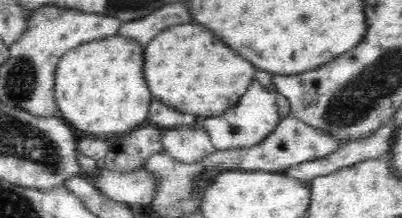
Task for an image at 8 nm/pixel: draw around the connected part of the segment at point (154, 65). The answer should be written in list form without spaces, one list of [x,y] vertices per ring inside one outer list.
[[[177,25],[159,33],[145,51],[145,77],[153,97],[197,119],[218,117],[236,107],[255,82],[255,67],[231,51],[203,25]]]

